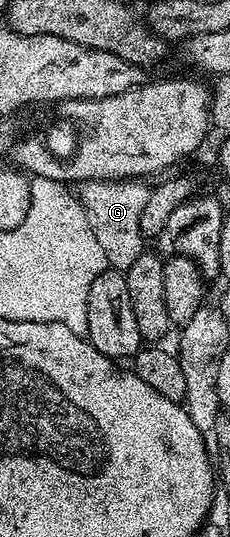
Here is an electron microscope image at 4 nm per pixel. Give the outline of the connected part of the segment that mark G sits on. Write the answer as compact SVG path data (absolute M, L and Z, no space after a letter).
M99 179L85 182L84 204L90 226L94 229L96 243L104 247L109 268L125 271L140 259L144 251L144 236L141 231L141 212L144 211L148 189L138 179Z

